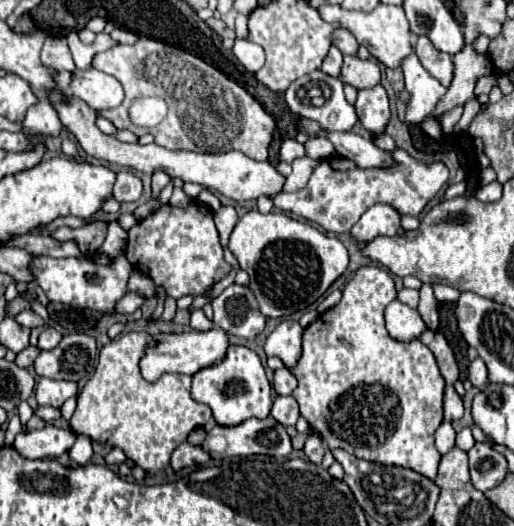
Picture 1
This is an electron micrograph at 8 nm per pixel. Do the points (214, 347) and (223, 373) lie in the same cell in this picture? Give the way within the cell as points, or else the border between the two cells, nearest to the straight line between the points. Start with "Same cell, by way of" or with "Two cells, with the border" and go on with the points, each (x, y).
Two cells, with the border (193, 375), (197, 374), (200, 370), (204, 370), (204, 368), (211, 368), (221, 364), (226, 359), (229, 347), (234, 344)

